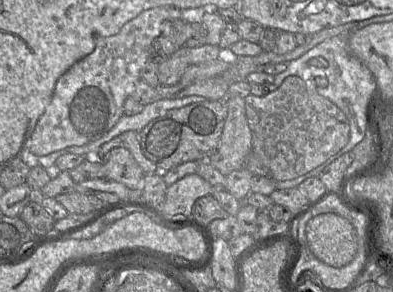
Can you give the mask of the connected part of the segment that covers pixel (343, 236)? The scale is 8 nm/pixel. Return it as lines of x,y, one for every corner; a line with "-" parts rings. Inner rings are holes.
335,213
312,217
306,224
306,240
318,260
335,268
346,266
357,254
357,235
353,225

